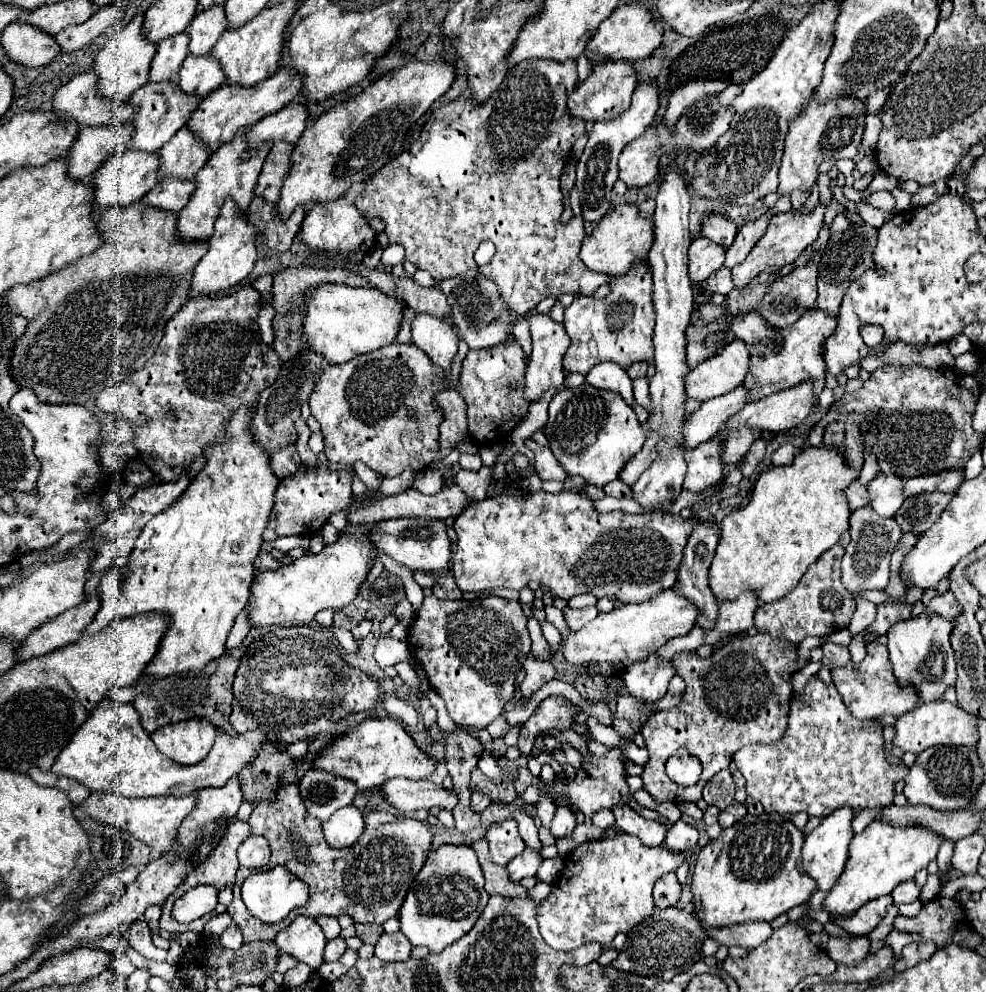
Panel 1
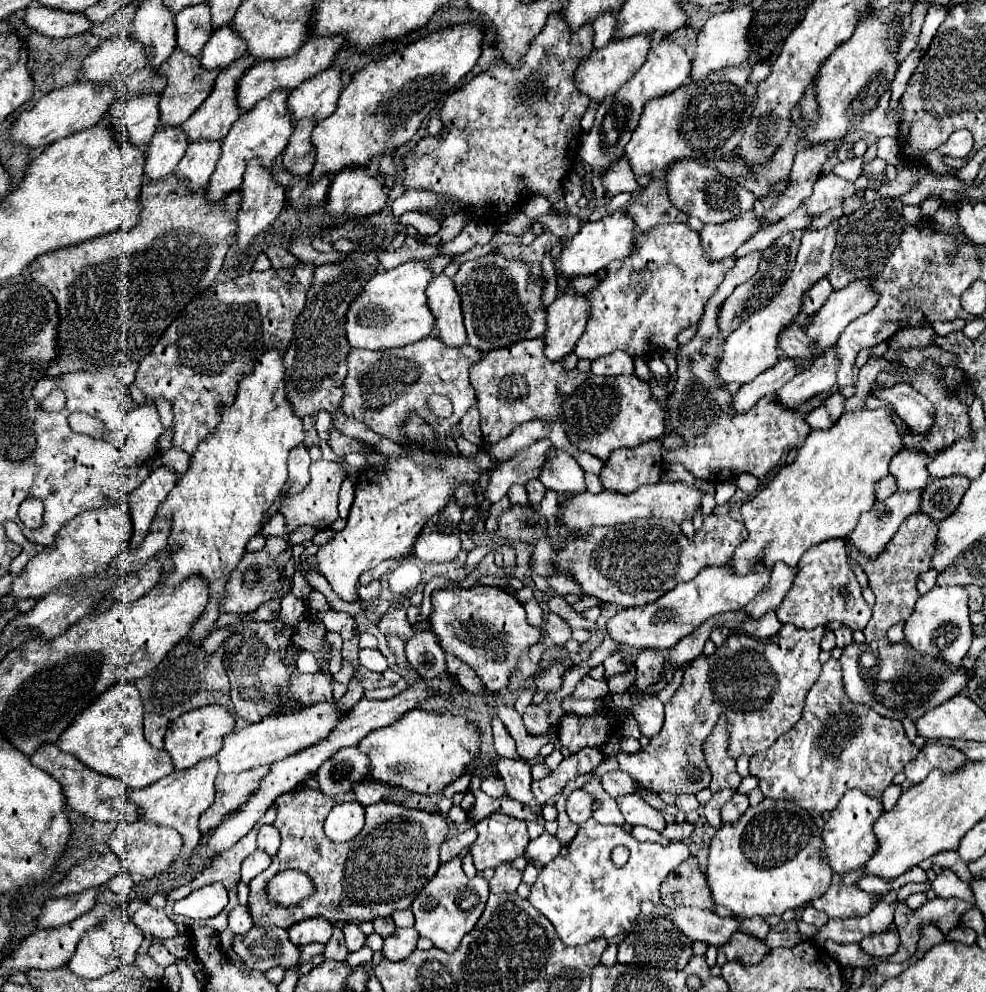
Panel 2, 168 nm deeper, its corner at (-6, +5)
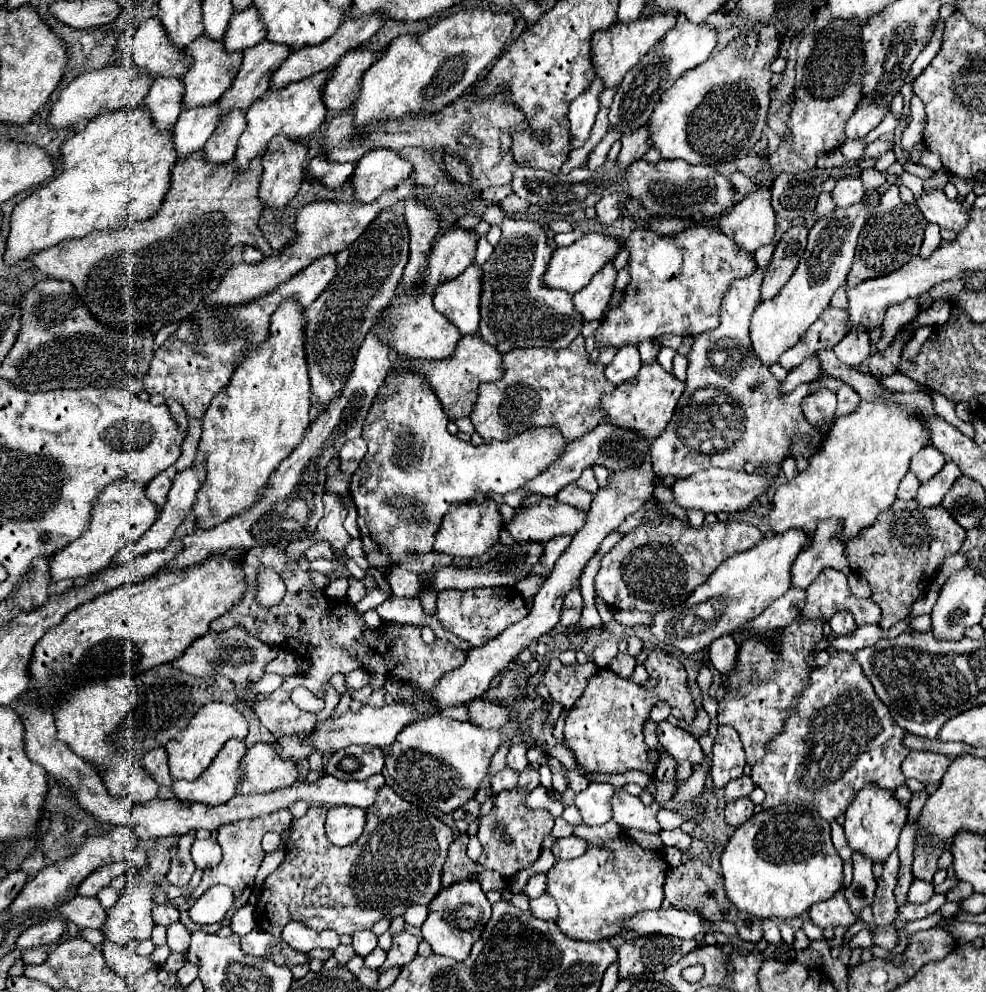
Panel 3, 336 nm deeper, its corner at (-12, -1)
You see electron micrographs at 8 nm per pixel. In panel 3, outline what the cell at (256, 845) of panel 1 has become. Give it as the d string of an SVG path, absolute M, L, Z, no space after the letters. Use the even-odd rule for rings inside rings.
M267 832L263 836L263 844L261 846L263 846L265 852L273 852L273 850L279 848L279 844L281 844L281 836L277 832Z

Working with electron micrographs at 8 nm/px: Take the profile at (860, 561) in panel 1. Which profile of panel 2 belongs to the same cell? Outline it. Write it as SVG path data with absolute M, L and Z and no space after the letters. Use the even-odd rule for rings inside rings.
M921 490L913 492L895 492L883 502L877 502L869 512L861 514L861 520L849 540L855 548L869 558L879 558L889 544L889 538L899 530L901 522L919 510Z

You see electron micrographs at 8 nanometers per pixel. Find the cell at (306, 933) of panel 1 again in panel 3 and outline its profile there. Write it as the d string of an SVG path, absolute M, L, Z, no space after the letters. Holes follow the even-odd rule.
M291 922L283 928L283 940L293 948L303 954L309 954L313 948L325 948L325 950L335 950L341 942L339 936L333 930L311 930L305 924Z

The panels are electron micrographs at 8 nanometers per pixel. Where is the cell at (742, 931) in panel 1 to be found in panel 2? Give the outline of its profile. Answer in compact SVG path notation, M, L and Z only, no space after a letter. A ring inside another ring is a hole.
M687 906L663 910L663 916L669 916L685 936L707 942L717 948L727 944L729 938L735 932L739 932L739 926L741 926L737 918L721 918L711 910L687 908Z

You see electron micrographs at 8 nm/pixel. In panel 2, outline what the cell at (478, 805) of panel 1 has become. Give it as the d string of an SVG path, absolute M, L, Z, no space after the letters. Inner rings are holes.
M487 776L487 778L483 778L481 790L487 796L491 796L491 798L501 798L505 794L505 786L503 786L503 782L501 782L499 776Z

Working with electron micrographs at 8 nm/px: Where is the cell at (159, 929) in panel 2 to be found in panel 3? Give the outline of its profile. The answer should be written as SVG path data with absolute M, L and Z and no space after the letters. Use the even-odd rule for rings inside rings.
M169 904L169 906L155 906L153 908L153 920L159 926L169 926L173 922L179 922L179 910L173 904Z

